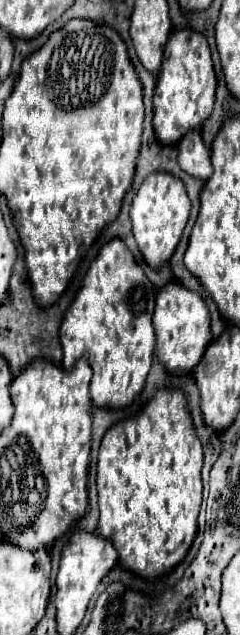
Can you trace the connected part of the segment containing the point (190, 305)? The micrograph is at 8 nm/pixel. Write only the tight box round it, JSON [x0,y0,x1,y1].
[153,282,211,372]

